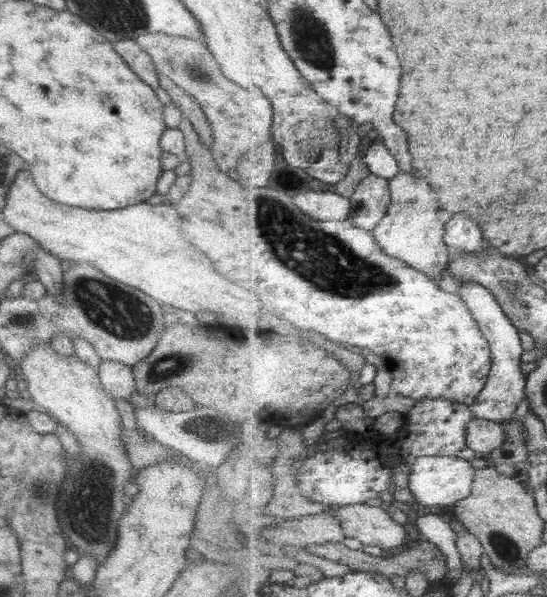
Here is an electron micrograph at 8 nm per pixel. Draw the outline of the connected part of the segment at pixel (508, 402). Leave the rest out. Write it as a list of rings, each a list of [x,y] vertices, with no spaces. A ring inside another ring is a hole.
[[[475,281],[456,282],[458,295],[467,302],[471,312],[474,313],[479,326],[483,330],[483,336],[490,341],[494,362],[490,378],[486,387],[481,391],[475,404],[469,406],[477,419],[489,419],[499,424],[506,424],[516,418],[517,406],[526,397],[526,375],[521,370],[521,356],[523,356],[523,342],[519,329],[505,314],[499,301],[495,299],[493,292]]]

